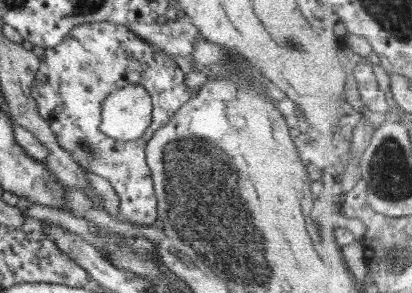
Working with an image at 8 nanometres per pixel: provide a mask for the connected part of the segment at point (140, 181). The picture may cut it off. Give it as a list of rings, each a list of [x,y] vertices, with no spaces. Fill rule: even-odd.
[[[90,22],[75,25],[54,48],[44,48],[39,57],[39,68],[33,77],[31,96],[35,101],[37,112],[48,124],[58,147],[66,151],[84,171],[92,172],[108,181],[118,196],[119,221],[139,225],[151,225],[157,219],[156,198],[153,192],[152,178],[144,155],[146,142],[162,127],[172,114],[194,97],[198,90],[184,87],[184,74],[178,65],[162,51],[148,44],[131,32],[125,25],[112,22]],[[139,83],[151,98],[151,123],[144,133],[135,140],[120,143],[99,130],[100,108],[108,93],[127,84]]]

